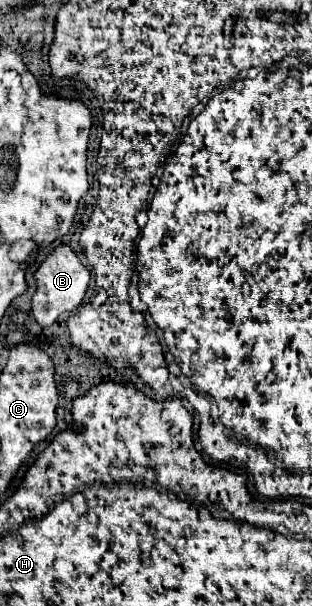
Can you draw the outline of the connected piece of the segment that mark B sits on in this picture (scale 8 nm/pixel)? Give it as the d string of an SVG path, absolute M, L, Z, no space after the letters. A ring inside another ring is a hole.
M58 246L36 270L34 274L38 290L32 296L32 314L38 324L54 324L54 320L70 310L76 310L84 298L86 286L90 282L88 268L78 260L70 246Z

